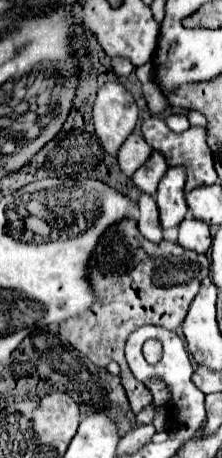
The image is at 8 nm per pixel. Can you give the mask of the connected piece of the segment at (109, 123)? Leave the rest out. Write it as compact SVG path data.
M106 82L94 102L94 128L100 144L116 154L138 120L138 106L134 96L116 82Z

